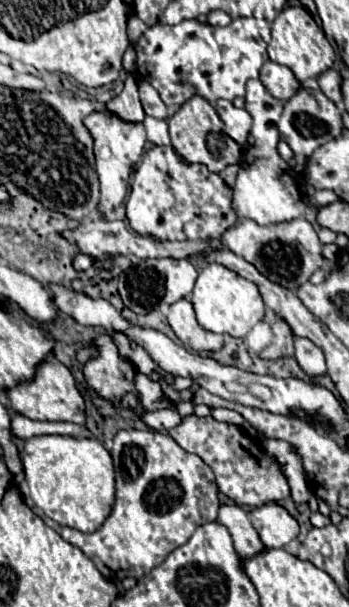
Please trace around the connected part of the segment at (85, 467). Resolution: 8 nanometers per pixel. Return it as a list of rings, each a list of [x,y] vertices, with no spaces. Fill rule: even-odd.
[[[34,436],[20,452],[28,500],[60,526],[94,532],[110,514],[115,497],[115,470],[110,452],[96,438]]]

